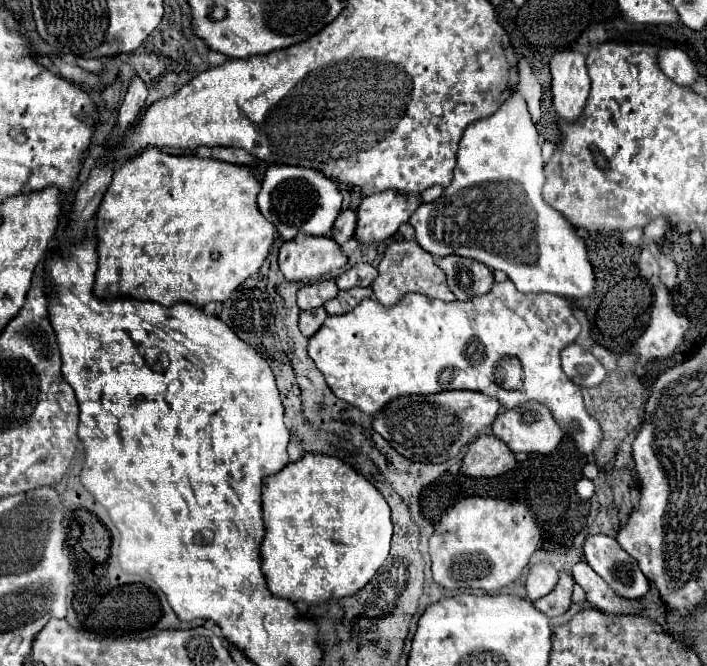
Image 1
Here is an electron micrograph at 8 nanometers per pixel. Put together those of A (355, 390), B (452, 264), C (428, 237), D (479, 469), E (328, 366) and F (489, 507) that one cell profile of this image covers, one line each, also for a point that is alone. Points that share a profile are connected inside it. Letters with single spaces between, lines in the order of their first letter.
A E
B
C
D
F

